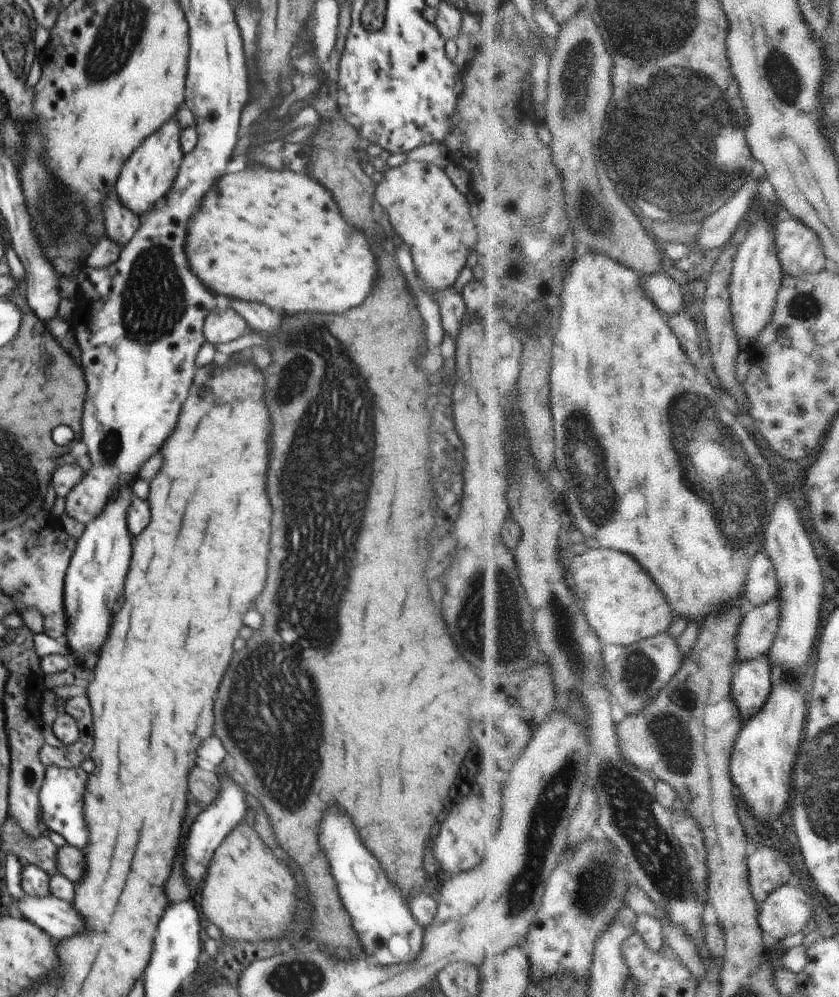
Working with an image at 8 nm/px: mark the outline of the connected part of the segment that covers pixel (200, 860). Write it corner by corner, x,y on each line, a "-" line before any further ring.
220,776
220,778
222,785
218,796
214,798
214,802
206,810
202,811
200,818
196,818
196,822
190,828
188,840
186,840
186,858
184,858
186,866
184,868
186,868
186,878
188,878
190,886
194,886
204,879
203,876
208,870
208,865
216,849
224,842
224,838
230,834
230,830
234,830
245,818
245,815
249,813
246,794
239,786
241,781
236,777

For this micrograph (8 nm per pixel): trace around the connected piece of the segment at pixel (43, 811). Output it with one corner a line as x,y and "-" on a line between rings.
48,766
45,768
43,784
39,792
41,822
45,831
57,832
68,844
86,850
90,842
88,826
84,826
84,792
88,784
88,774
82,767
60,768

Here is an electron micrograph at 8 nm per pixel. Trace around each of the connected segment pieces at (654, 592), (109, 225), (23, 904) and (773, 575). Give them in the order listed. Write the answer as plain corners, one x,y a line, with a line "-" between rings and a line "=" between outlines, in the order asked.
604,547
589,549
574,558
569,570
588,620
604,644
629,647
672,628
676,620
674,608
650,572
632,554
=
115,189
106,194
104,208
102,208
102,220
104,220
106,236
110,240
114,240
114,242
122,244
122,248
126,248
126,244
134,238
136,230
140,228
140,219
135,212
128,210
118,200
=
24,896
12,902
21,915
30,922
34,922
38,928
48,932
54,940
66,940
76,934
82,934
84,920
82,916
72,908
72,904
58,900
54,896
40,898
40,896
=
762,550
751,564
751,572
748,577
746,596
754,607
773,604
779,597
781,586
778,569
772,557

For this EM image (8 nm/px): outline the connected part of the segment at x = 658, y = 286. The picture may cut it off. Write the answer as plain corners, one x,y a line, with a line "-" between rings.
664,270
658,274
650,274
650,276
642,276
644,290
651,296
658,306
674,316
674,314
682,314
686,312
684,304
684,292
682,292
681,283
676,282
673,276

